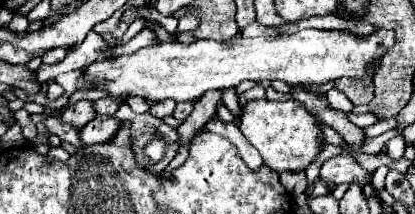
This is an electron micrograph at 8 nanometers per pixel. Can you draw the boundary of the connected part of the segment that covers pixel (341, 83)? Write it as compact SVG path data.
M367 70L361 78L337 78L335 88L341 90L353 106L369 104L373 100L373 70Z

